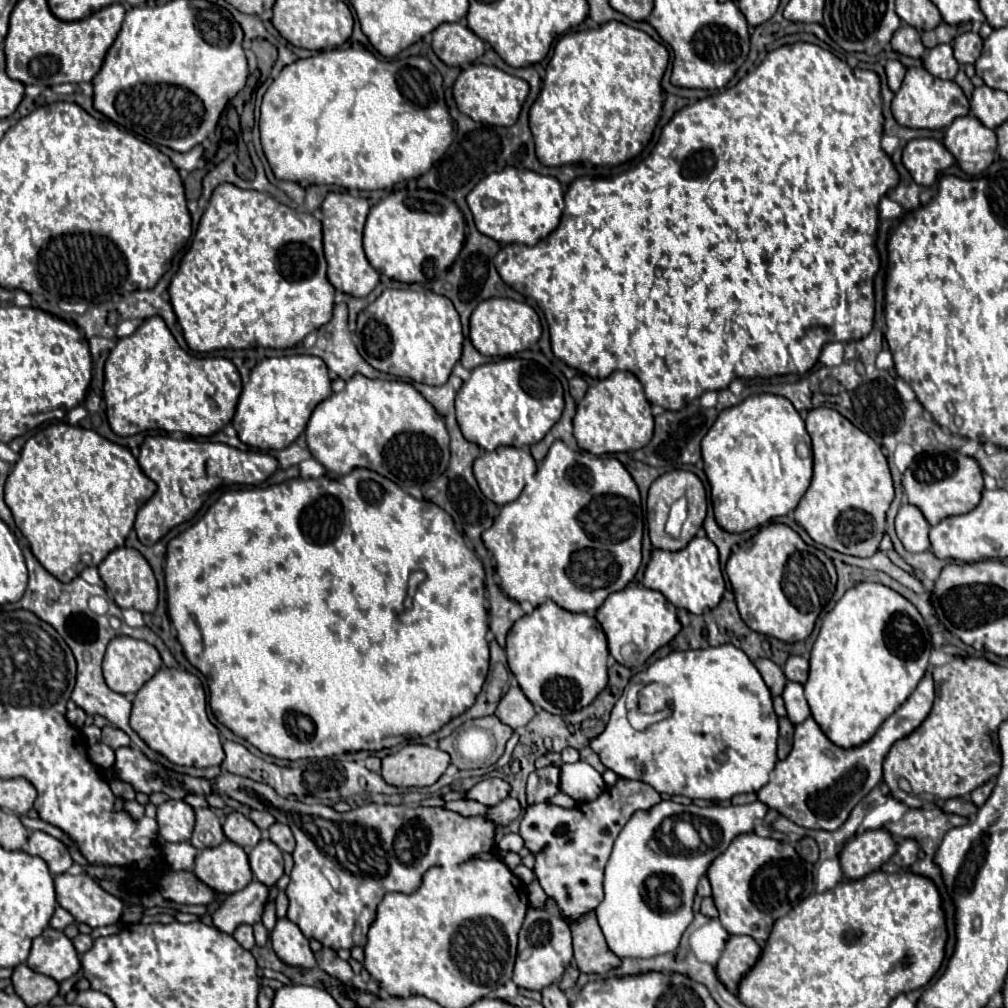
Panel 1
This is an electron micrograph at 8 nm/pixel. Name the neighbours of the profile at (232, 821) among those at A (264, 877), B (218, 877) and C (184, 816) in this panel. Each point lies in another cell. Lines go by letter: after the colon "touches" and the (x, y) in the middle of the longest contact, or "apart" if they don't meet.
A: touches (256, 844)
B: touches (236, 844)
C: apart

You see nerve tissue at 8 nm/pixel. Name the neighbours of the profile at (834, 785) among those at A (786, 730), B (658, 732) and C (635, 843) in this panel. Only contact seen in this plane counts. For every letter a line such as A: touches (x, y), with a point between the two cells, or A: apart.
A: touches (791, 747)
B: touches (769, 776)
C: touches (764, 803)

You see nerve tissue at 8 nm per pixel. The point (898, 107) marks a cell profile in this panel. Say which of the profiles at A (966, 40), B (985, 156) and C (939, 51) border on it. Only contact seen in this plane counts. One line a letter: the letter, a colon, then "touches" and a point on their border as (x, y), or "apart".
A: apart
B: touches (956, 117)
C: touches (935, 75)

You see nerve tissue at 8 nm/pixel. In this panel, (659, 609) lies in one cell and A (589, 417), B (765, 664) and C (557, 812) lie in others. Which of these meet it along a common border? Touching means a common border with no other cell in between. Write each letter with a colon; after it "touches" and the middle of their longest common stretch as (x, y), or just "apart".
A: apart
B: apart
C: apart

